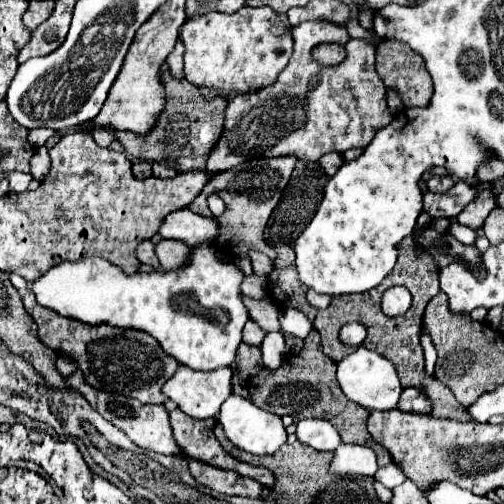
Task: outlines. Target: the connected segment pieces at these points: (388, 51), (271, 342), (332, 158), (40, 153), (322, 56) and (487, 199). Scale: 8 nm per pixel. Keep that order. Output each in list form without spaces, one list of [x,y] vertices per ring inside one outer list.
[[[382,40],[378,44],[376,72],[388,88],[398,90],[406,108],[426,106],[434,94],[424,60],[404,42]]]
[[[276,332],[266,334],[260,350],[262,350],[262,362],[264,362],[264,366],[268,370],[276,370],[282,364],[284,356],[286,356],[282,334],[276,334]]]
[[[330,152],[330,154],[326,154],[324,158],[318,160],[318,164],[320,164],[320,168],[324,170],[326,176],[334,176],[334,172],[342,166],[342,162],[344,162],[342,156],[336,154],[336,152]]]
[[[40,146],[36,148],[32,160],[30,160],[30,174],[36,180],[44,180],[44,176],[48,176],[48,170],[52,168],[52,160],[48,156],[48,148]]]
[[[326,42],[312,48],[312,58],[322,66],[336,66],[344,60],[344,56],[346,56],[344,48],[336,42]]]
[[[474,182],[476,188],[480,188],[480,196],[470,202],[460,214],[458,214],[458,222],[472,228],[472,230],[480,230],[486,216],[496,208],[496,200],[494,200],[494,192],[492,192],[492,184],[480,184]]]

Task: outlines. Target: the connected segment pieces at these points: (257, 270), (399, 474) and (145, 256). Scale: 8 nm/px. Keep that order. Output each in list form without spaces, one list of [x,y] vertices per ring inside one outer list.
[[[252,252],[250,258],[252,258],[254,274],[258,274],[258,276],[266,276],[266,274],[272,272],[272,260],[270,260],[268,256],[264,256],[264,254],[260,254],[260,252]]]
[[[390,462],[388,466],[380,468],[374,478],[376,478],[378,482],[382,482],[386,488],[394,488],[394,486],[398,486],[398,484],[402,484],[402,482],[408,480],[408,478],[404,476],[400,464],[396,464],[396,462]]]
[[[142,240],[142,242],[136,246],[136,256],[138,256],[138,260],[140,260],[142,264],[148,264],[148,266],[152,266],[152,268],[160,268],[160,262],[158,262],[158,258],[156,258],[156,254],[154,254],[154,242]]]

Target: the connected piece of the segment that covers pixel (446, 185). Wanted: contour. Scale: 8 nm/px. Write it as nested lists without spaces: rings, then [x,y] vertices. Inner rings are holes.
[[[432,176],[426,186],[428,186],[430,192],[442,194],[442,192],[448,192],[448,190],[454,186],[454,180],[452,180],[450,176],[446,176],[446,178],[442,178],[442,176]]]

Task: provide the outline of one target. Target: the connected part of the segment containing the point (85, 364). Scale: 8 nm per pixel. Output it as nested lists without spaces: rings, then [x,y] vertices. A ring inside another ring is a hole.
[[[32,292],[24,298],[24,308],[38,324],[40,340],[58,352],[60,356],[68,356],[76,360],[78,368],[84,372],[84,378],[90,386],[110,394],[122,394],[128,398],[136,398],[144,404],[164,404],[168,398],[162,394],[162,386],[166,380],[174,376],[178,370],[178,362],[172,360],[162,348],[156,338],[146,332],[132,330],[132,328],[112,328],[108,324],[100,324],[96,328],[88,324],[80,324],[78,320],[64,318],[50,308],[36,304]]]

